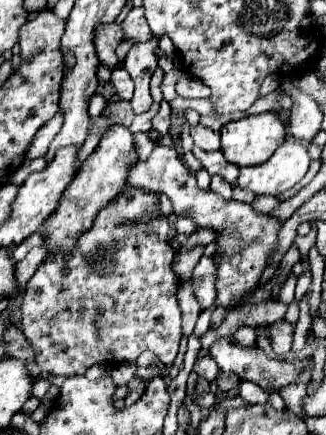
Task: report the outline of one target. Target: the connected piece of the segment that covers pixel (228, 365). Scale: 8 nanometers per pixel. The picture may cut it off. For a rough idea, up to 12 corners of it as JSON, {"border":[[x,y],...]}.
{"border":[[217,340],[209,356],[223,372],[279,390],[307,366],[279,362],[259,346]]}

